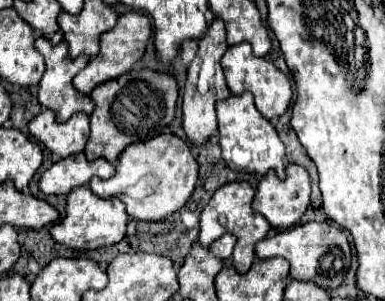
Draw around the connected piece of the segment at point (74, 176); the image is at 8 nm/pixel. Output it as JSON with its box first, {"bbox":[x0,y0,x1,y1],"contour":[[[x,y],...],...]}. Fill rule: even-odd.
{"bbox":[39,152,115,194],"contour":[[[81,152],[75,156],[61,158],[49,170],[45,170],[39,188],[43,190],[43,194],[69,194],[73,188],[89,184],[93,176],[109,178],[113,174],[115,174],[113,164],[101,158],[89,162]]]}

